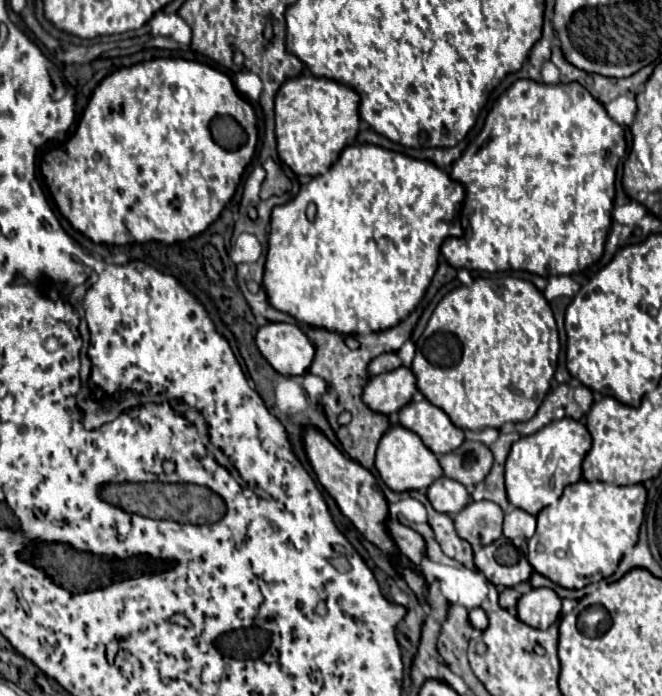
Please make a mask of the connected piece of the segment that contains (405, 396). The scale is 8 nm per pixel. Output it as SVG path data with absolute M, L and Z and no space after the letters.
M401 366L387 374L373 376L363 390L363 402L373 412L393 414L407 406L413 400L415 392L417 392L415 374L409 368Z

